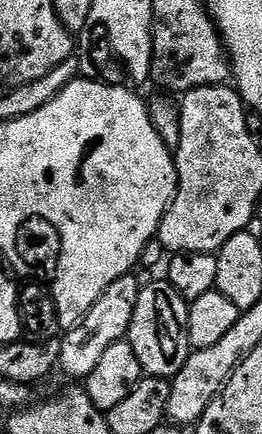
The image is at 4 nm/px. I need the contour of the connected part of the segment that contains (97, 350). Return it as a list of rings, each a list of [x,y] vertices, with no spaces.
[[[128,273],[115,280],[115,284],[111,284],[111,288],[107,288],[107,292],[103,292],[103,296],[95,300],[91,312],[87,312],[82,322],[73,329],[64,331],[61,338],[60,373],[70,374],[78,380],[89,378],[91,372],[95,372],[99,359],[107,353],[107,348],[111,348],[111,344],[122,341],[128,335],[133,309],[142,288],[142,283],[136,282],[133,277],[132,273]]]

